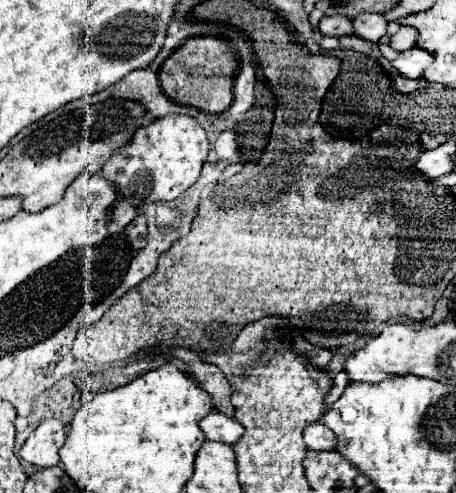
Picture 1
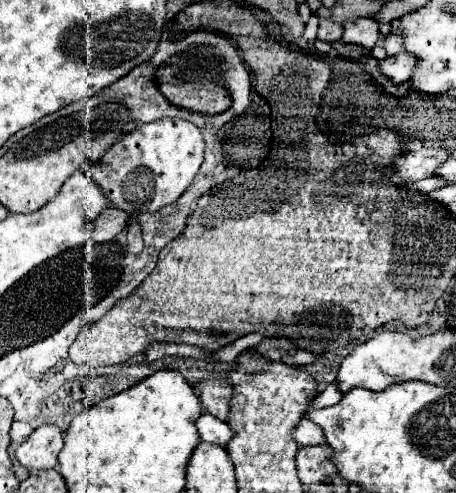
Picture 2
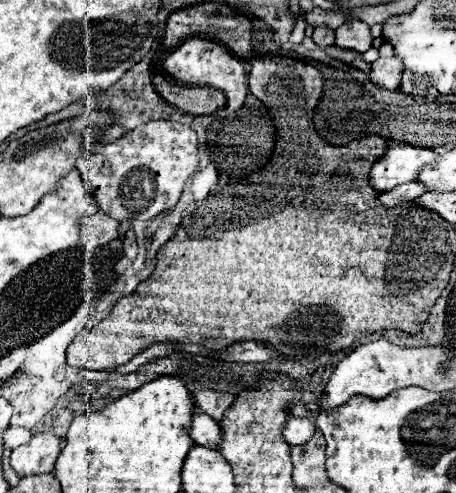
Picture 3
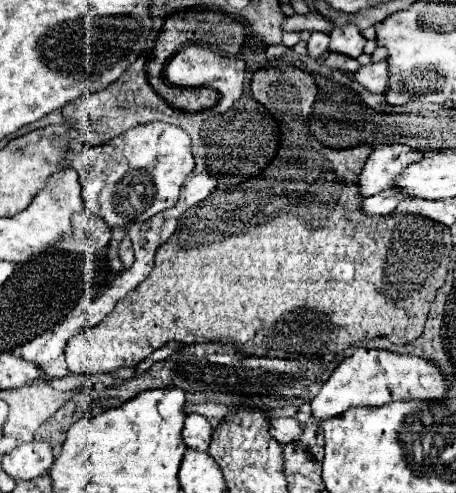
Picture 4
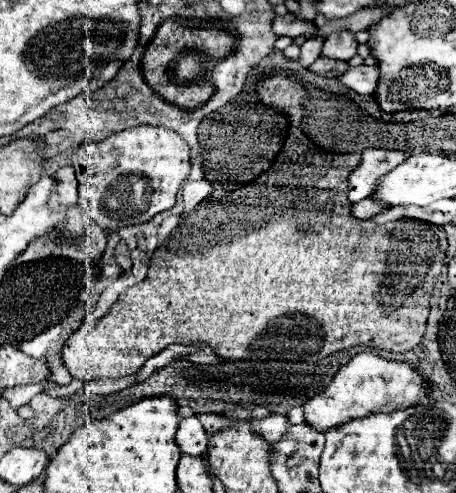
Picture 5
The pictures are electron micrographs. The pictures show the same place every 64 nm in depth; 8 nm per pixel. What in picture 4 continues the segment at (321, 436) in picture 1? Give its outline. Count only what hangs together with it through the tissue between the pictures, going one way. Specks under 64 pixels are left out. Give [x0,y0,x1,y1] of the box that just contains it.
[270,418,302,444]

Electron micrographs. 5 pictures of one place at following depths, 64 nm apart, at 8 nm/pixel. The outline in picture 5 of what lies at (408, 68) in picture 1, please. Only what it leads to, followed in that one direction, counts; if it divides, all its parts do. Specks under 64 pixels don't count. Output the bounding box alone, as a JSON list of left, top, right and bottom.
[338,66,380,94]

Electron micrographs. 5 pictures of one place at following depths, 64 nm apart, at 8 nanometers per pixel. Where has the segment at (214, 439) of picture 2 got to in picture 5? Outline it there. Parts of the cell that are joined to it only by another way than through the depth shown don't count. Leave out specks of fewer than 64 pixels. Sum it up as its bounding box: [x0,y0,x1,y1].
[176,416,208,456]

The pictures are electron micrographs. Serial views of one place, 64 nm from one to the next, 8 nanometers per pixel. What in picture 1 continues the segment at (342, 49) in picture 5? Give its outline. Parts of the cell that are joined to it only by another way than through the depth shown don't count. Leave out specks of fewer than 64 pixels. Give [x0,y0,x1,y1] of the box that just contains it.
[352,12,386,42]

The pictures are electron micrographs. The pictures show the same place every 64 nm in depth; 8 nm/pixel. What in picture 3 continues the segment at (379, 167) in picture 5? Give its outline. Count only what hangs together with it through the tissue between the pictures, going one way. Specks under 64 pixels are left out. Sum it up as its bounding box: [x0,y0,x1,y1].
[368,144,436,192]

